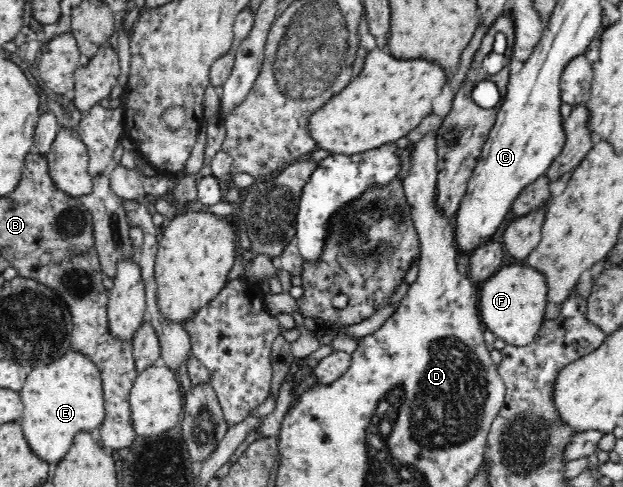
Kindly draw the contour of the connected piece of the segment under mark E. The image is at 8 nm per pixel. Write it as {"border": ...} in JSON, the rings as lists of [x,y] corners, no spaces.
{"border":[[[73,349],[50,364],[28,370],[19,396],[24,409],[17,423],[36,456],[52,467],[68,455],[80,432],[91,433],[105,418],[101,372],[84,353]]]}

